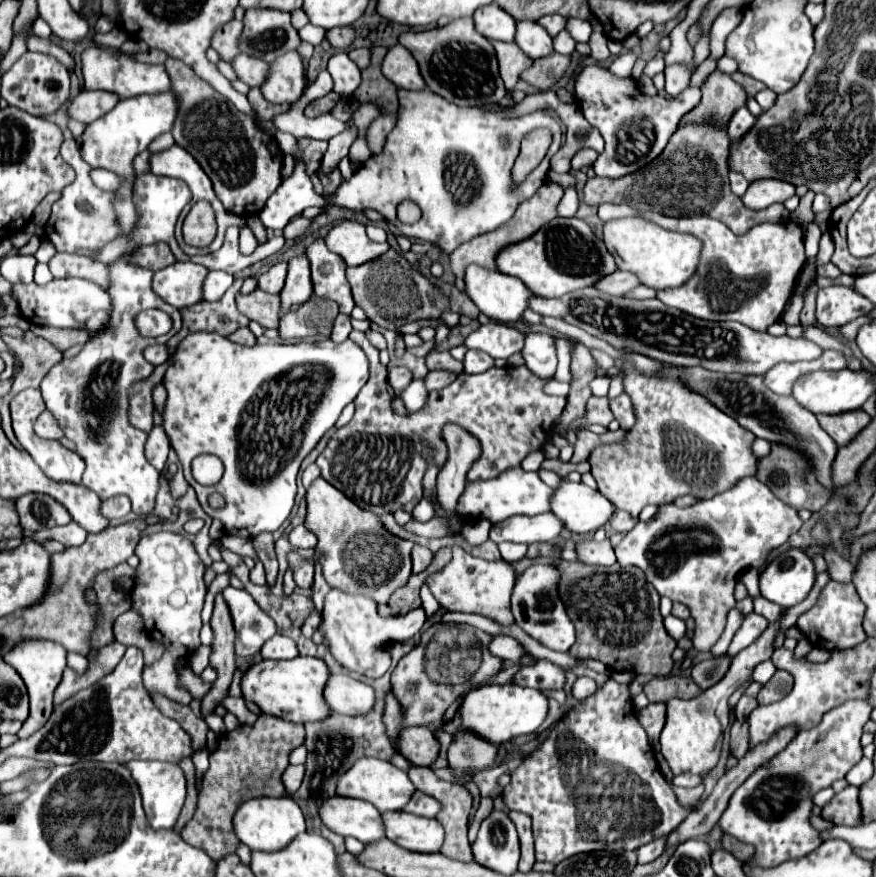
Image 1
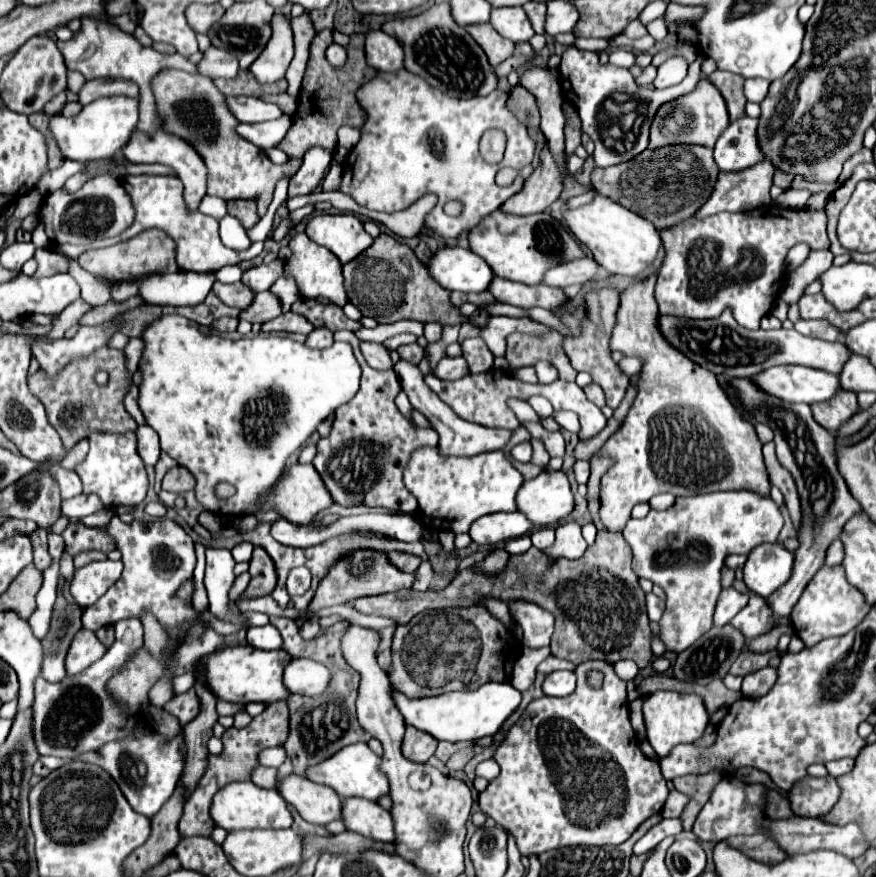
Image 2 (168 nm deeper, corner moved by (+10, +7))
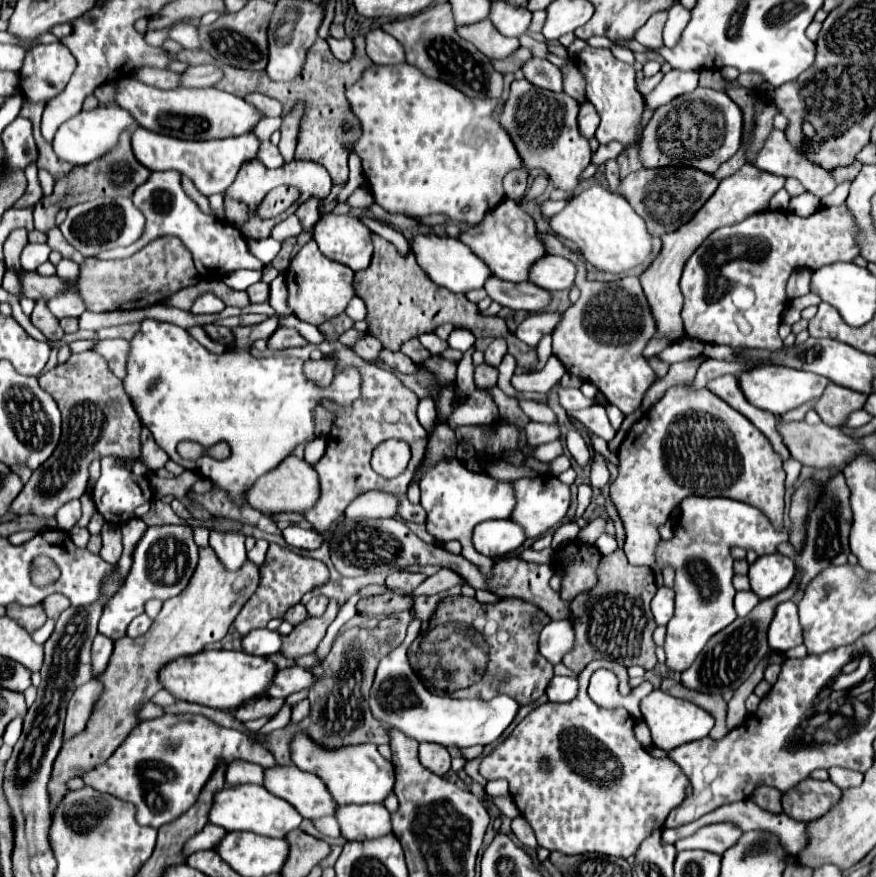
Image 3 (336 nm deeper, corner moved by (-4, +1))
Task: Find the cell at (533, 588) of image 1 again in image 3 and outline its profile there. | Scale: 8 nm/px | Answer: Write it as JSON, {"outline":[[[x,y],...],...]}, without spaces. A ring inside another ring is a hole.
{"outline":[[[551,620],[543,626],[539,636],[539,652],[551,662],[559,664],[573,646],[573,626],[569,620]]]}

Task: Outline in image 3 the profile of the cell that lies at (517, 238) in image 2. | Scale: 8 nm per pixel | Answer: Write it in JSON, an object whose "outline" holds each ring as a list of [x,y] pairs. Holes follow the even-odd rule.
{"outline":[[[505,198],[499,206],[495,206],[495,210],[491,210],[481,224],[467,228],[467,232],[463,232],[459,240],[467,244],[481,260],[485,260],[493,276],[509,282],[529,282],[531,266],[539,258],[547,256],[535,220],[525,210],[521,210],[515,200],[509,198]]]}

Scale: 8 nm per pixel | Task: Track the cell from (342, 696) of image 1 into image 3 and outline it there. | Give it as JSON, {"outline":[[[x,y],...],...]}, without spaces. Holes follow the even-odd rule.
{"outline":[[[291,666],[277,672],[277,676],[273,678],[273,684],[267,688],[267,694],[273,698],[287,698],[289,694],[295,694],[299,690],[311,690],[315,682],[317,678],[311,668]]]}

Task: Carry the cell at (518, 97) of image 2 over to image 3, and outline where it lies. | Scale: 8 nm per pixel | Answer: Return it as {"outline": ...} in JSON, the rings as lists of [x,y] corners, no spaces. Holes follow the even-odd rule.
{"outline":[[[523,78],[511,84],[511,94],[501,114],[501,124],[511,134],[523,162],[531,166],[541,166],[549,174],[551,184],[565,192],[577,190],[579,176],[591,162],[589,140],[585,140],[577,130],[577,112],[579,102],[565,92],[555,94],[549,90],[541,90]]]}

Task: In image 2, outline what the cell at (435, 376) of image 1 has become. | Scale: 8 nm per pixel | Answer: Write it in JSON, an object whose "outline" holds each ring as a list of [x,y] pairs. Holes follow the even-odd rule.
{"outline":[[[445,356],[439,362],[439,366],[435,368],[435,376],[441,380],[457,380],[457,378],[463,378],[465,374],[469,374],[469,368],[467,368],[467,360],[463,356],[459,356],[459,358]]]}

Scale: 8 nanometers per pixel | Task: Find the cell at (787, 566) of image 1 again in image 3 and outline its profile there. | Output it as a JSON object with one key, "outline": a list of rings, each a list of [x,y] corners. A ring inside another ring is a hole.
{"outline":[[[779,552],[759,556],[749,568],[751,590],[761,598],[771,598],[783,592],[795,576],[795,562]]]}

